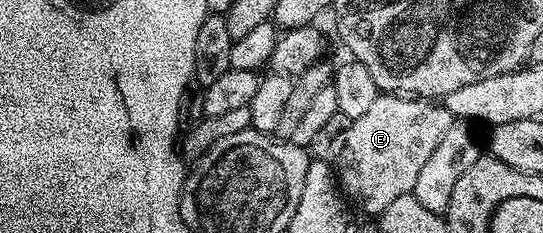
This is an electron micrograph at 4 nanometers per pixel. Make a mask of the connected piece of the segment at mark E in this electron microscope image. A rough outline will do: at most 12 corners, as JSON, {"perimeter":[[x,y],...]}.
{"perimeter":[[378,95],[352,121],[341,190],[383,213],[412,192],[451,111]]}

